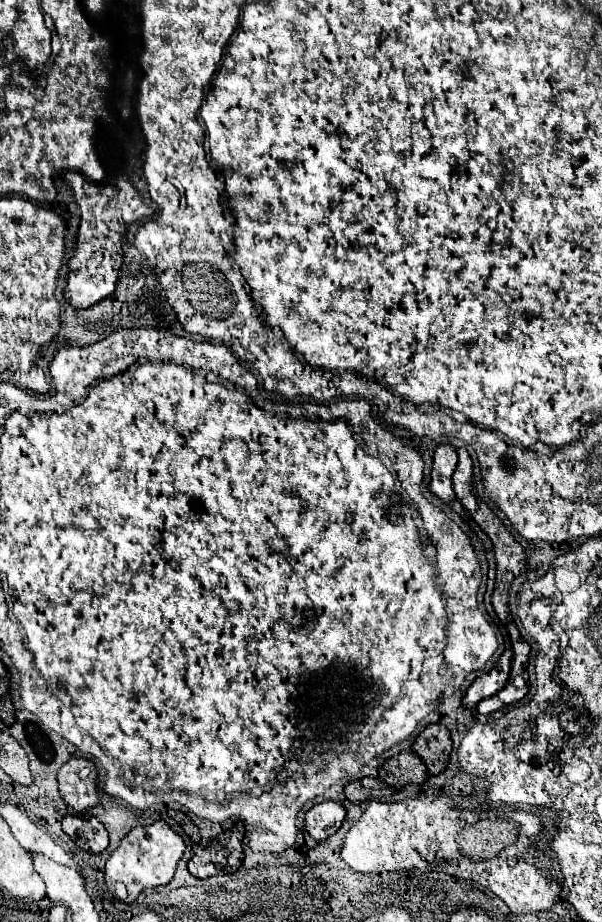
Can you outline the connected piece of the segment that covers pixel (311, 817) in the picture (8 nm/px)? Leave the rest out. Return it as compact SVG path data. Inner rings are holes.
M322 802L312 806L306 812L304 828L314 840L322 842L340 828L344 816L346 816L346 810L340 802Z

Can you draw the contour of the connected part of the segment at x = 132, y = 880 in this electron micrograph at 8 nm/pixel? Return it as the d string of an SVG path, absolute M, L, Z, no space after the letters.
M158 820L150 826L138 826L132 832L128 832L122 840L120 846L112 852L112 856L106 860L106 868L104 868L104 880L110 892L114 892L114 884L122 882L126 888L126 904L132 904L136 900L136 896L144 890L144 888L156 888L156 886L164 886L172 880L174 870L178 860L182 858L184 852L184 840L164 822Z

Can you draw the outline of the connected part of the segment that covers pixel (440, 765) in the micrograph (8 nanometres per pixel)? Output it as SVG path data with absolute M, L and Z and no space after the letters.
M430 724L418 734L416 742L412 744L412 750L418 758L422 758L430 776L444 772L448 756L452 752L448 728L444 724Z

